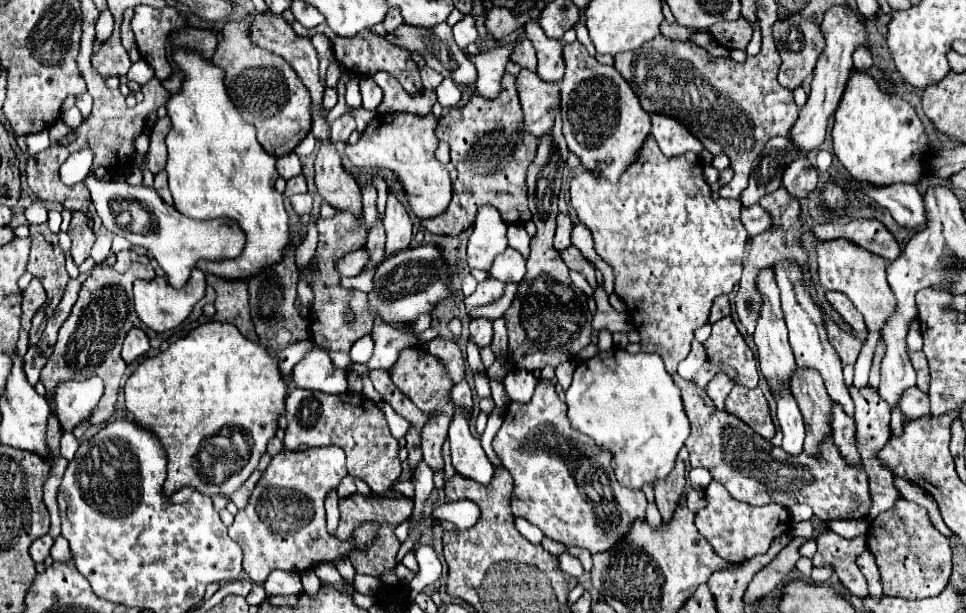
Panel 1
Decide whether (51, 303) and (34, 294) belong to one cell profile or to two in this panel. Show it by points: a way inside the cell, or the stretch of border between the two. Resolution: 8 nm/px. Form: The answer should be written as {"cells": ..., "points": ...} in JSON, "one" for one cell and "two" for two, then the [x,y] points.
{"cells":"two","points":[[29,345],[29,333],[33,317],[47,300],[46,291],[42,283],[37,278],[34,278]]}

